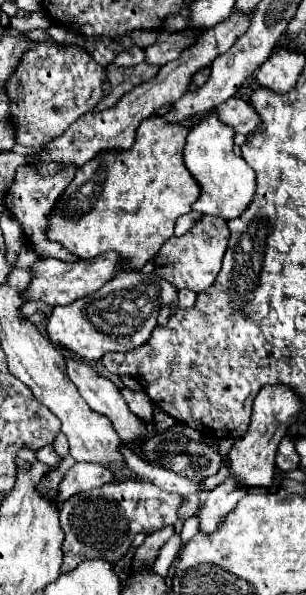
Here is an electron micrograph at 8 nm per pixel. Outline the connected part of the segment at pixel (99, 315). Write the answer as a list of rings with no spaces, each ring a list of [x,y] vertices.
[[[154,271],[122,273],[94,295],[86,295],[64,307],[54,307],[48,317],[48,335],[54,343],[74,351],[82,361],[98,361],[108,351],[130,351],[146,343],[156,327],[160,309],[172,305],[176,299],[178,289]]]

